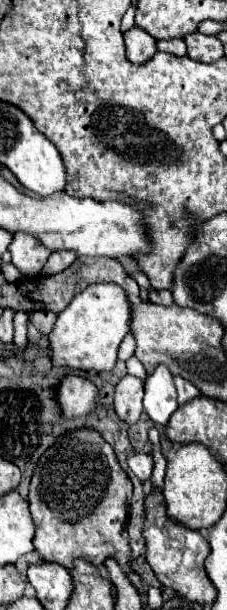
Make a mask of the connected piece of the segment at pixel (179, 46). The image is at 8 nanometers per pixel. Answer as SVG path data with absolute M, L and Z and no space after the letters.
M175 38L175 40L161 40L157 42L157 48L161 52L167 52L167 54L173 54L173 56L183 56L187 50L185 50L185 42Z

